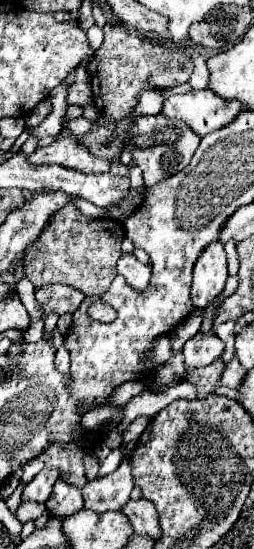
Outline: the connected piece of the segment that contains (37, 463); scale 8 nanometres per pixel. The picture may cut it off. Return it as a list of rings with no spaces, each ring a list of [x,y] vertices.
[[[53,442],[53,446],[49,446],[49,450],[45,450],[45,454],[39,454],[37,458],[33,458],[31,464],[27,464],[23,468],[23,478],[21,482],[25,482],[25,478],[33,478],[39,470],[43,468],[59,468],[61,476],[83,488],[87,484],[85,478],[85,470],[83,470],[83,450],[77,446],[77,442],[69,442],[69,446],[61,446],[57,442]]]

